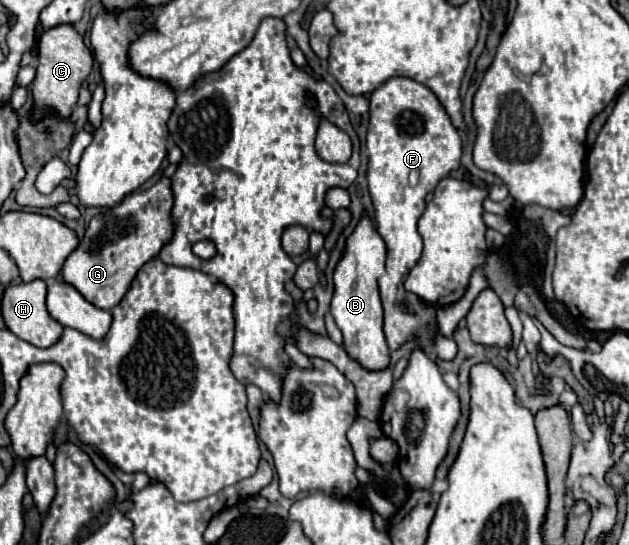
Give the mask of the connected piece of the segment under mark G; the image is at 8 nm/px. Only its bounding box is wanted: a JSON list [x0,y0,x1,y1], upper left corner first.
[63,177,171,309]

